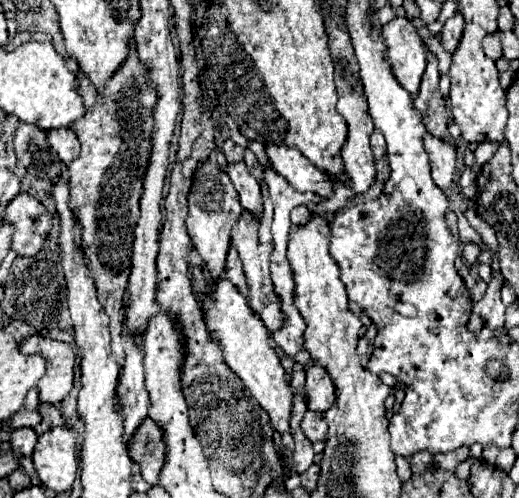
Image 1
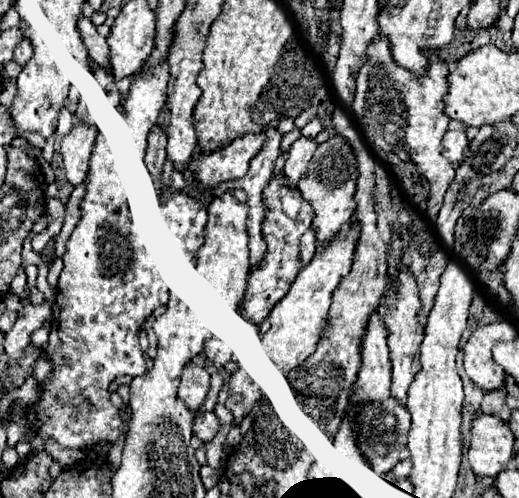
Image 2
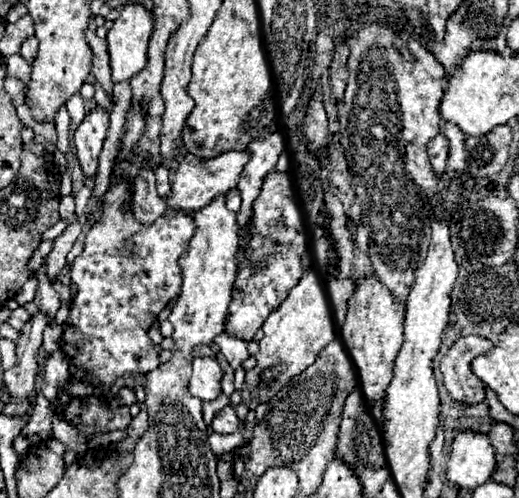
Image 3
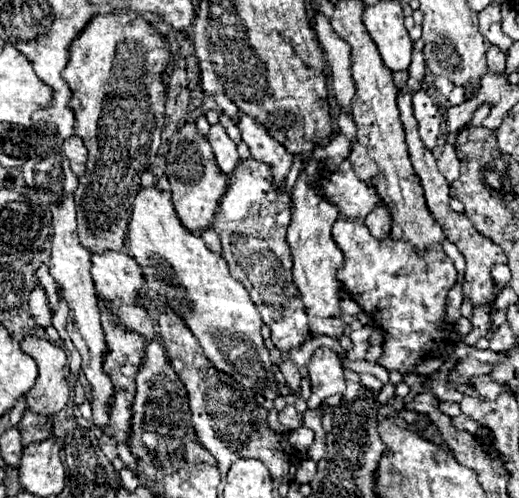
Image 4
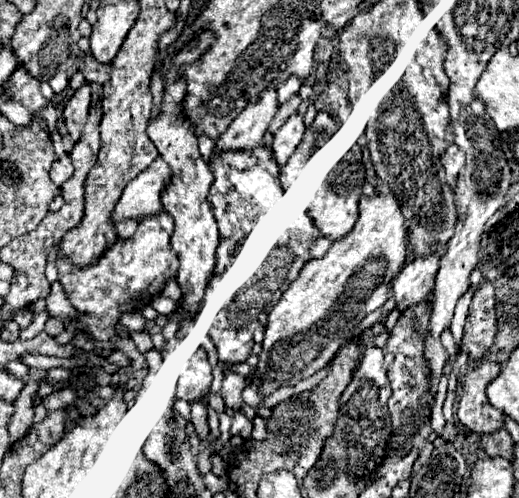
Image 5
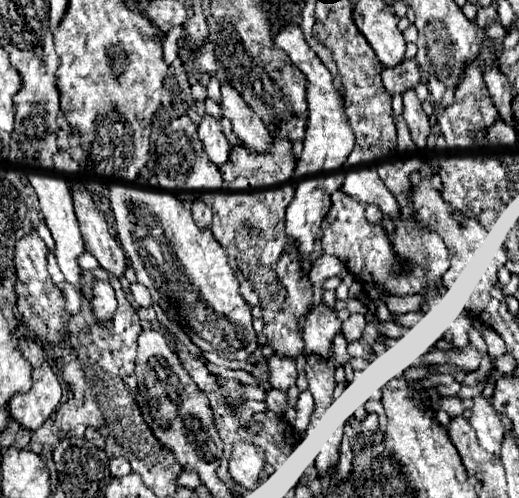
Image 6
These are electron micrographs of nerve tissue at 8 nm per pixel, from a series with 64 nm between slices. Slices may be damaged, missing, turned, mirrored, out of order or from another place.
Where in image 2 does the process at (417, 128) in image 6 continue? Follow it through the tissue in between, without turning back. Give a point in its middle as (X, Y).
(77, 146)

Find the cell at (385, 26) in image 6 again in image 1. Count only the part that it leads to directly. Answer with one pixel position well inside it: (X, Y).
(404, 50)

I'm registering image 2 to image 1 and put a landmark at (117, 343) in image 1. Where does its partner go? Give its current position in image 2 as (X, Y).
(417, 330)

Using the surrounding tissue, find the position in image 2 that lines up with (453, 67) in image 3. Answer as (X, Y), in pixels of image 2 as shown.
(460, 65)

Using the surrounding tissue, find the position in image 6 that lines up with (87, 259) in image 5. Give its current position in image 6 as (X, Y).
(411, 243)

